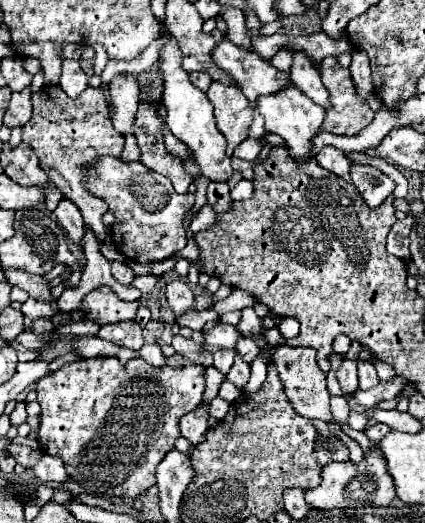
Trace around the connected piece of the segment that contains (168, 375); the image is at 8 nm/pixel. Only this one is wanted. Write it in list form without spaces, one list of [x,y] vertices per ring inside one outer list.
[[[174,354],[163,367],[153,367],[135,357],[119,363],[117,357],[93,357],[67,363],[59,371],[37,381],[37,401],[41,405],[39,443],[45,453],[63,459],[69,479],[83,485],[87,493],[137,499],[155,485],[155,469],[173,449],[179,433],[179,419],[197,409],[205,391],[205,367]]]

